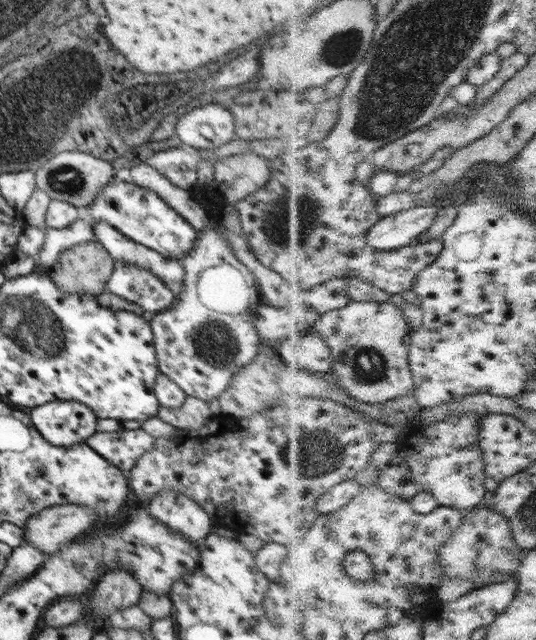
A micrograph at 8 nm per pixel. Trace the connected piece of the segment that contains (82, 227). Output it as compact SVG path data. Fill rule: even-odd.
M76 219L70 226L60 230L47 227L45 242L37 255L41 268L49 270L60 258L60 253L90 241L96 242L93 219Z

